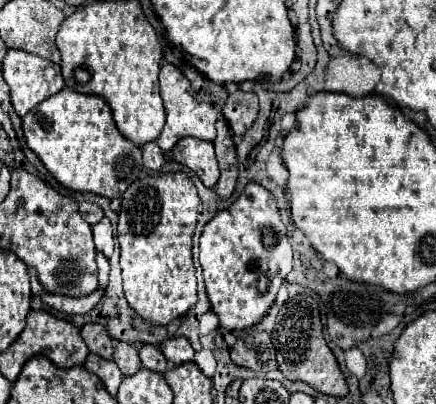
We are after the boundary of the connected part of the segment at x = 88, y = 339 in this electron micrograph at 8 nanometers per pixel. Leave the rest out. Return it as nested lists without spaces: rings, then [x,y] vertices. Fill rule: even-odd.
[[[87,323],[81,327],[81,337],[87,343],[91,353],[101,355],[103,359],[111,359],[113,355],[113,339],[101,323]]]

